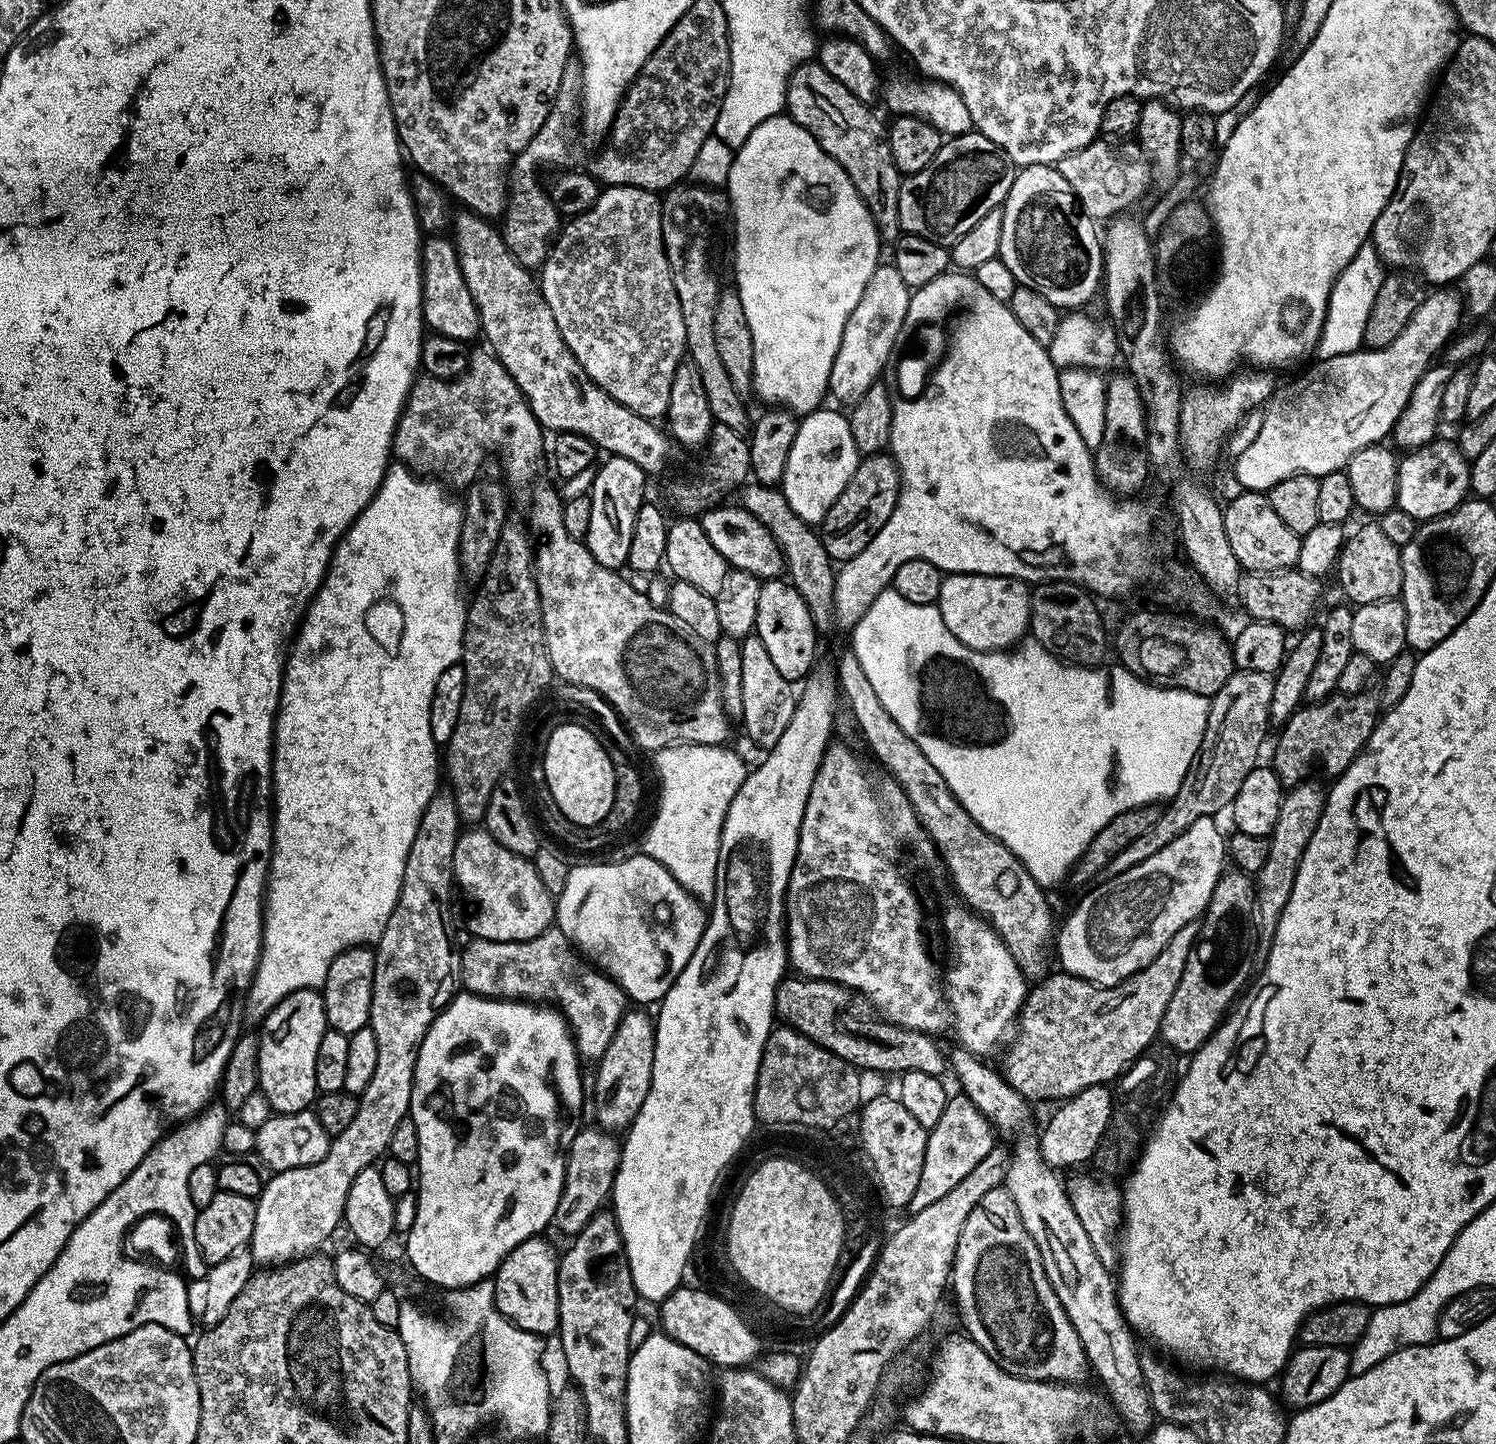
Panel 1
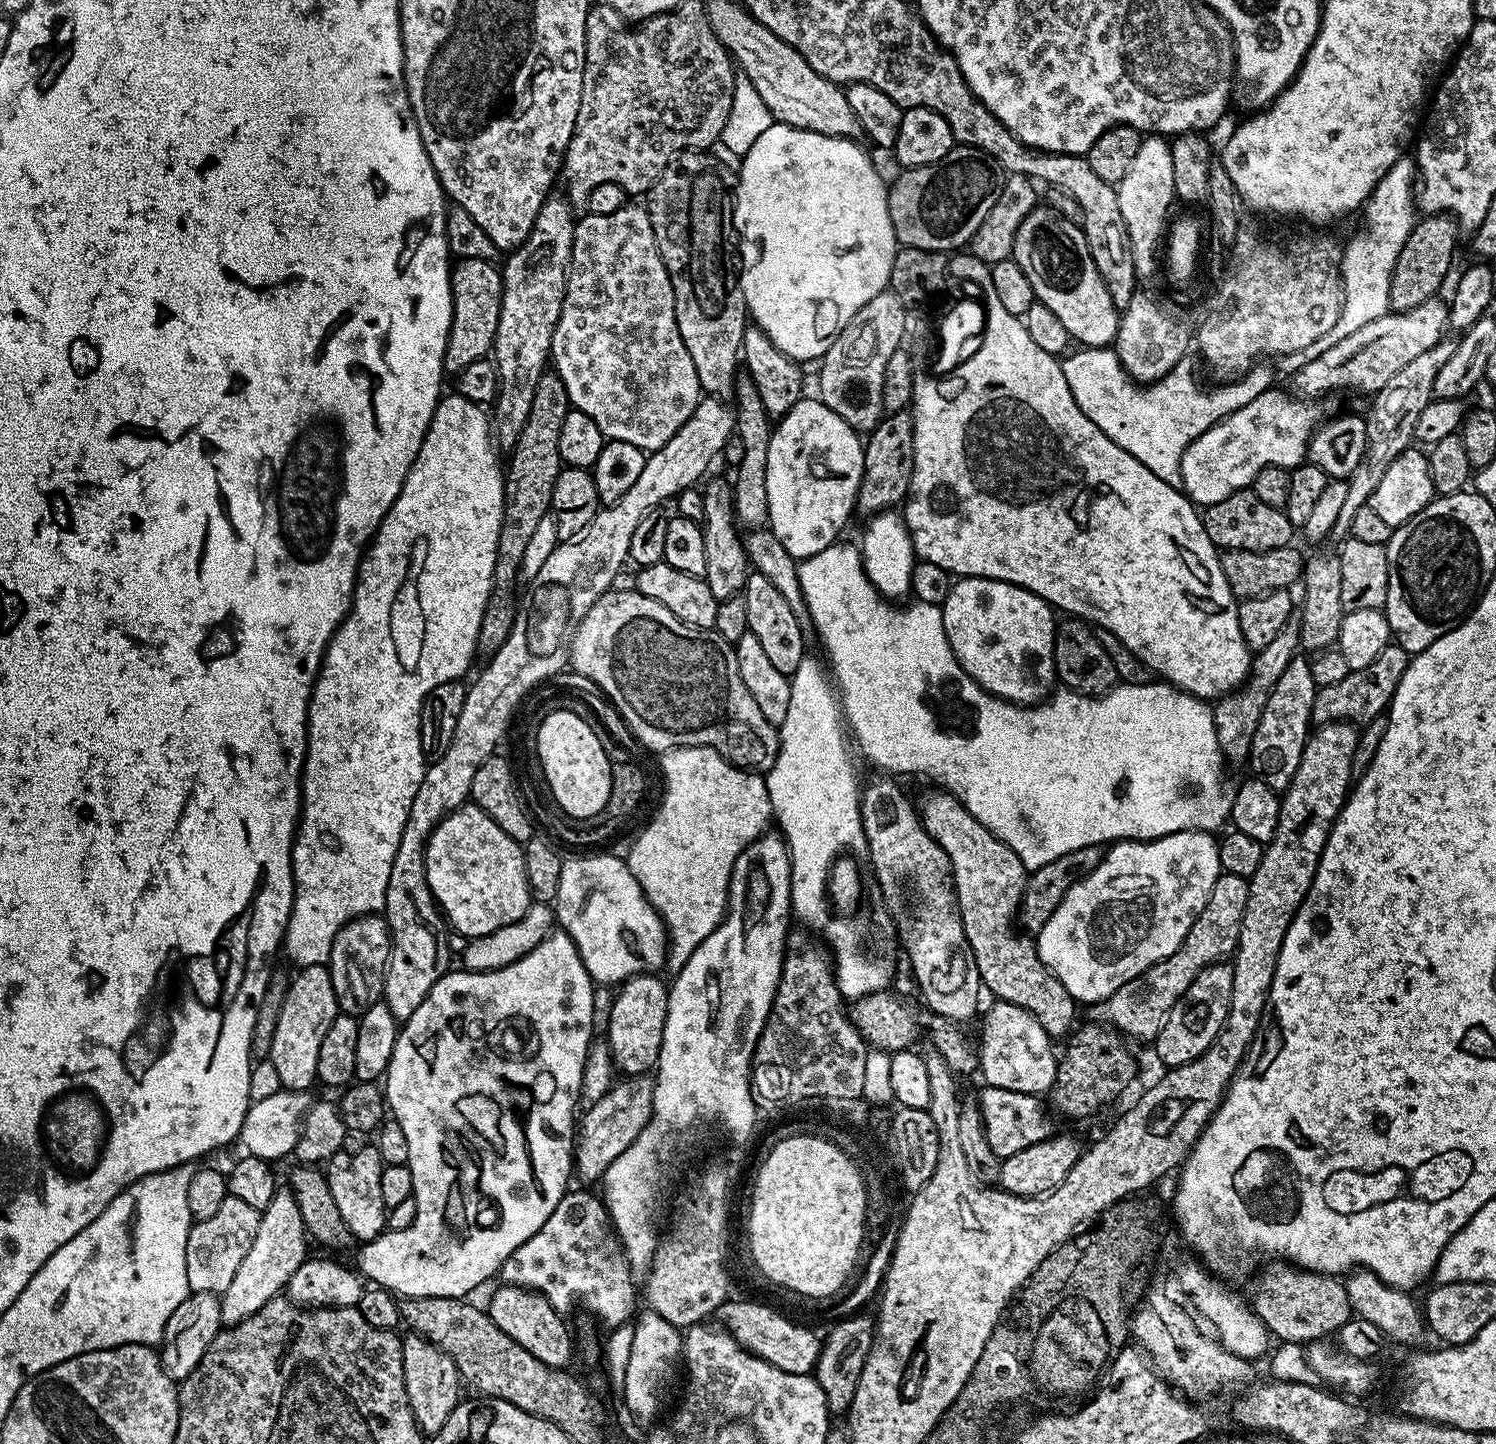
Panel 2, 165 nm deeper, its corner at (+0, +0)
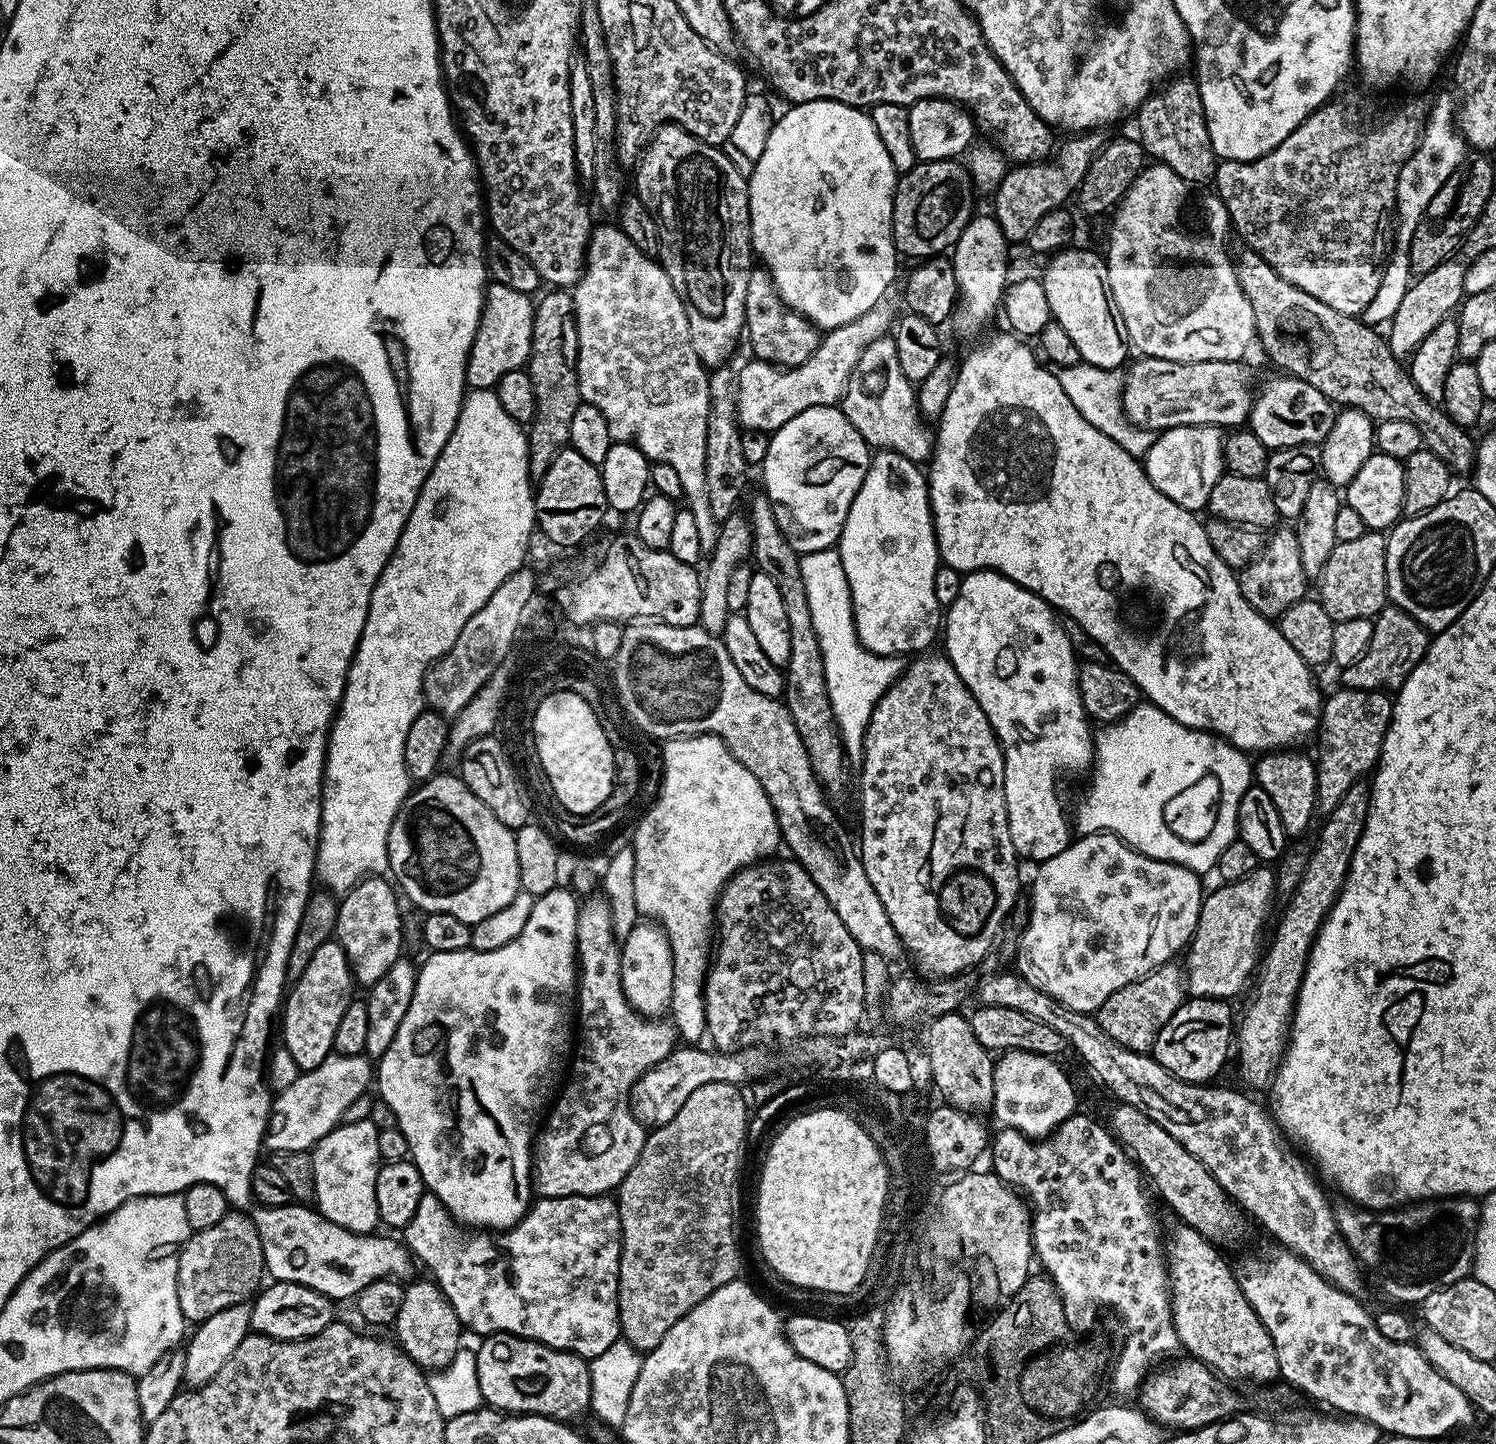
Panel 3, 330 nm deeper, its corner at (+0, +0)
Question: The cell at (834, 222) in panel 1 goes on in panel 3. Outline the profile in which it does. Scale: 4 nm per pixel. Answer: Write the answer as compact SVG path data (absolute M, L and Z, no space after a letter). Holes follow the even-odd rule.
M807 100L804 104L792 104L789 109L781 120L779 117L773 123L770 138L766 138L766 150L762 150L760 157L751 165L748 209L752 219L752 247L759 263L772 275L774 286L783 300L817 328L829 330L853 322L866 310L879 305L885 299L884 291L892 284L898 261L896 243L892 240L892 195L896 193L898 173L890 162L890 154L886 154L886 146L882 146L882 138L878 138L878 130L874 130L871 115L865 109L851 108L837 100Z

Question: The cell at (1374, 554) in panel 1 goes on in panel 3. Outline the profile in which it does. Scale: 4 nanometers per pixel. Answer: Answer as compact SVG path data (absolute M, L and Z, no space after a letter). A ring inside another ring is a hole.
M1367 530L1360 538L1350 542L1340 542L1330 550L1330 559L1327 560L1322 574L1318 577L1320 605L1330 614L1330 618L1337 624L1350 622L1350 618L1366 618L1372 620L1389 603L1388 587L1386 586L1386 546L1388 545L1385 533L1380 530Z

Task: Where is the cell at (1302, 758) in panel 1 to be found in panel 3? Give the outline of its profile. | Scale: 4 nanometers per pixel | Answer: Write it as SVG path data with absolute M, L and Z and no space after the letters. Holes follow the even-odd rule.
M1386 606L1374 618L1374 634L1366 654L1358 658L1349 668L1339 673L1339 683L1354 690L1398 690L1406 682L1408 675L1422 662L1428 653L1430 633L1427 632L1410 614L1401 608Z

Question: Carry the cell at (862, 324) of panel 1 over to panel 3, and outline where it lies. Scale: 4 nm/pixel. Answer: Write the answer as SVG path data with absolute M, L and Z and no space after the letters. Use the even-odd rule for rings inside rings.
M884 335L872 342L862 350L861 357L850 374L849 384L845 388L845 394L839 400L838 407L844 416L862 434L862 438L872 450L891 450L902 454L906 458L917 462L928 462L932 458L934 436L931 431L924 432L925 421L920 414L920 408L916 405L916 388L911 380L902 374L902 366L898 366L898 350L894 350L894 342L891 335Z

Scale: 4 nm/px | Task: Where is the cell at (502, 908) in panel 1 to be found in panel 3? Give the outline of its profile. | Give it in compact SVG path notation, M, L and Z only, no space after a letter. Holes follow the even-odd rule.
M437 774L423 781L417 792L416 789L409 791L404 807L398 810L390 826L388 867L399 891L403 895L405 892L409 902L421 908L421 913L454 914L454 918L474 925L482 922L482 918L490 918L490 914L498 914L502 906L510 906L522 890L518 878L516 834L490 814L488 807L464 785L459 775L444 775Z

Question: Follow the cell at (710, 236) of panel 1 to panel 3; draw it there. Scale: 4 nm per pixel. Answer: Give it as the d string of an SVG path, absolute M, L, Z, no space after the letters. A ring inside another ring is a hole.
M662 124L652 135L651 140L644 145L639 157L636 168L636 192L640 195L640 200L644 203L644 208L650 215L656 216L656 232L660 235L659 259L662 261L670 282L674 284L674 290L678 292L678 298L682 299L682 306L686 310L686 318L690 326L690 342L694 346L694 354L703 362L705 368L715 370L729 363L728 359L732 356L732 347L736 344L736 339L741 339L744 332L744 307L746 306L746 282L748 275L752 273L754 267L754 249L752 247L752 219L748 209L748 180L736 169L737 161L724 153L723 147L715 144L702 142L694 134L690 134L684 128L679 128L676 124Z

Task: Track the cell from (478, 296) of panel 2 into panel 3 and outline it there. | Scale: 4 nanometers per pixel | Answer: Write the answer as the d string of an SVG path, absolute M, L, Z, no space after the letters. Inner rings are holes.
M495 282L487 285L478 330L474 334L474 342L470 346L466 362L464 383L469 389L495 389L502 374L527 365L531 354L535 310L536 305L532 296L522 294L518 290L510 290L510 286L502 286Z

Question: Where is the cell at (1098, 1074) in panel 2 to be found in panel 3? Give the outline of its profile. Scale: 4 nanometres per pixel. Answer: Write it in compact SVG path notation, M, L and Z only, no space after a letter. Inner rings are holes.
M1169 962L1161 968L1155 968L1140 980L1122 986L1122 990L1110 994L1110 998L1102 1002L1102 1006L1094 1015L1102 1030L1106 1030L1122 1046L1135 1052L1148 1054L1151 1053L1162 1026L1166 1026L1170 1018L1174 1018L1174 1014L1185 999L1185 969L1181 965L1179 968L1176 962Z

